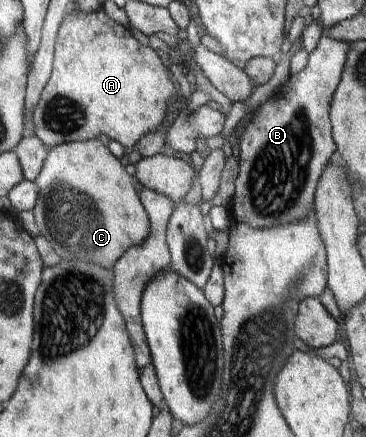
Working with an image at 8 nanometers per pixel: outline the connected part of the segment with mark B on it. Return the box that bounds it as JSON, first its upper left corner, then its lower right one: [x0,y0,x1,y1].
[226,35,349,230]

